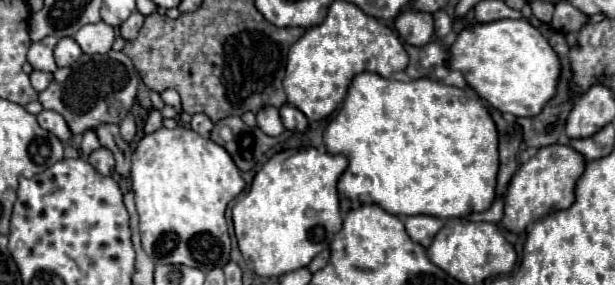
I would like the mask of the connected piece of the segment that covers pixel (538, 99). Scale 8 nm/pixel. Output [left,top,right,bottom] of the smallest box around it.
[448,20,560,116]

